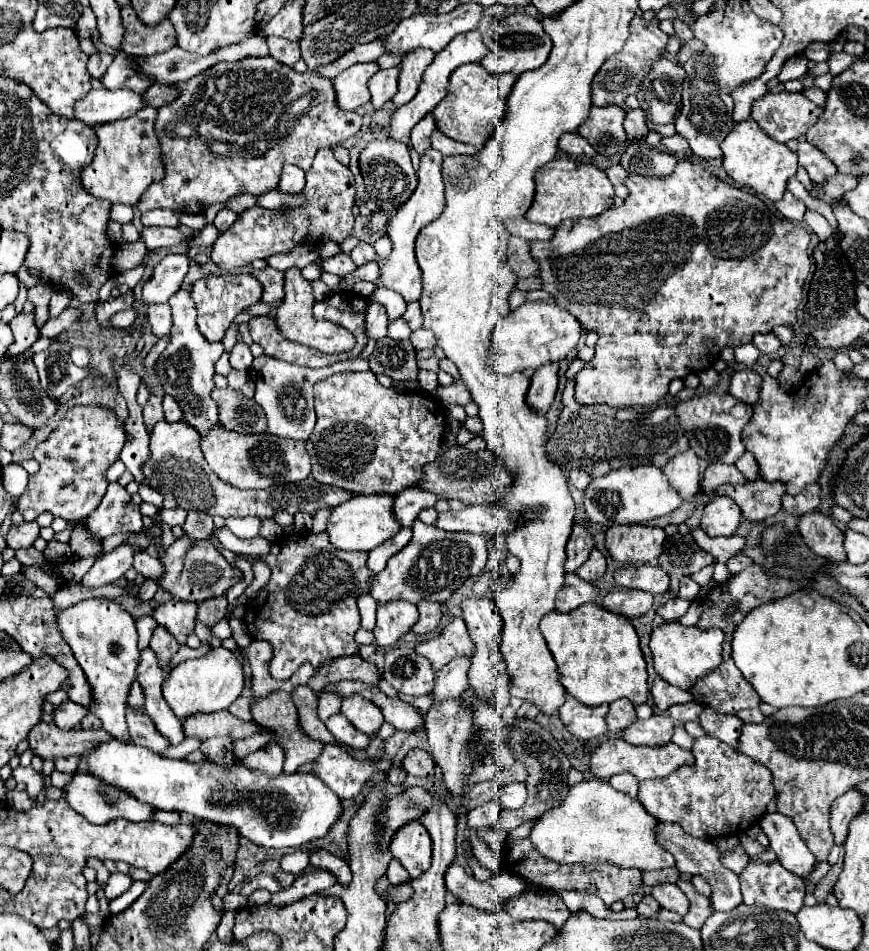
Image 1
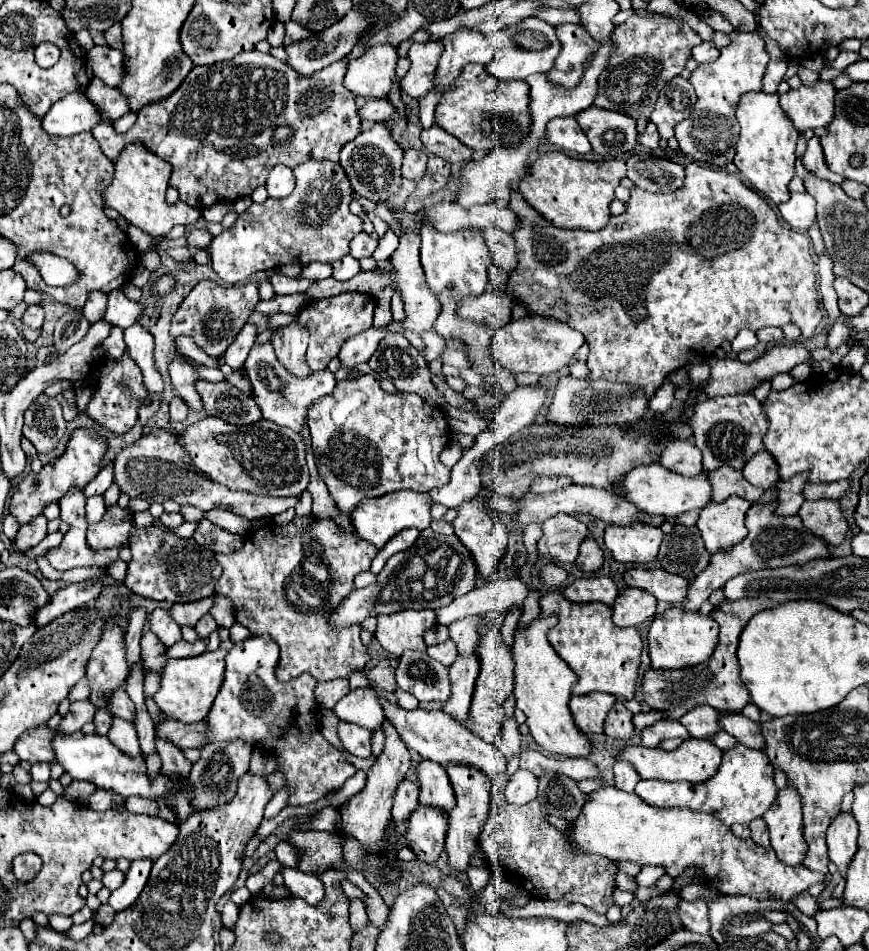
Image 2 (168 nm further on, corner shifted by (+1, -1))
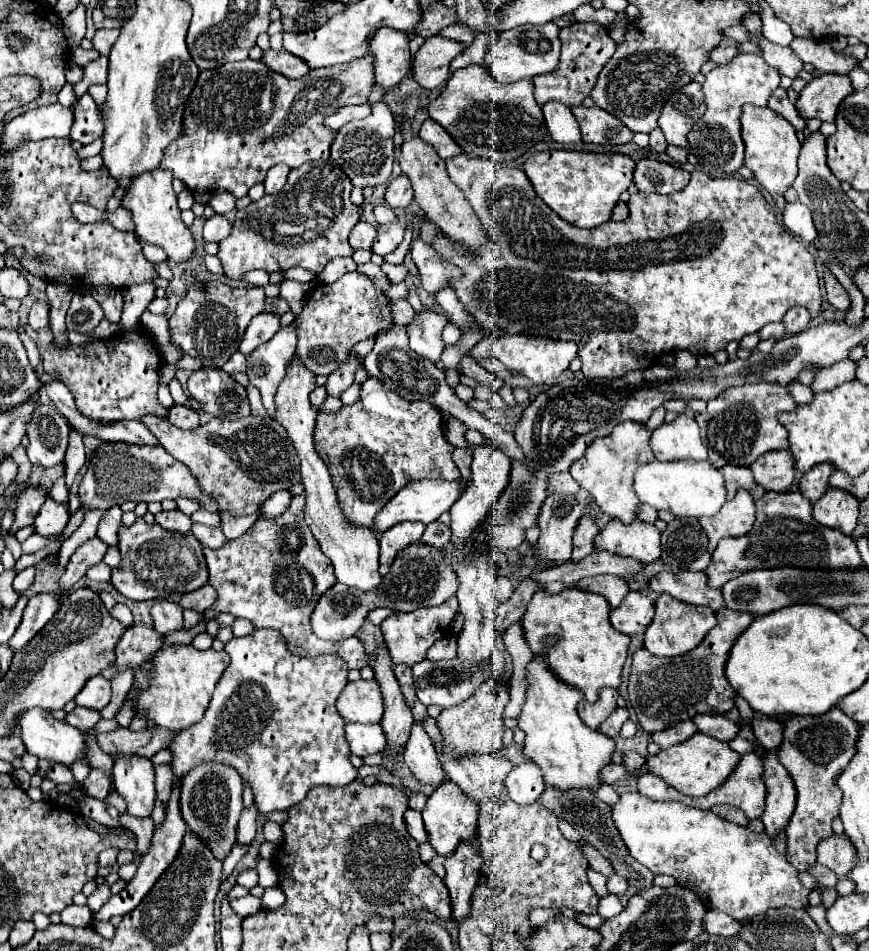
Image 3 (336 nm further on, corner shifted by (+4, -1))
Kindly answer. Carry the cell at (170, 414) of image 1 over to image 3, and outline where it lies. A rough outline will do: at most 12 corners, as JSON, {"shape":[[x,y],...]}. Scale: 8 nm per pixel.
{"shape":[[174,404],[168,420],[184,430],[196,430],[200,418],[194,410]]}

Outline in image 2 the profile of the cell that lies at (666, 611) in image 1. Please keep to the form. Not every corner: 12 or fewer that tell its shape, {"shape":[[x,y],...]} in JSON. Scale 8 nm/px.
{"shape":[[753,504],[749,536],[689,584],[681,604],[697,612],[743,572],[829,556],[797,516]]}

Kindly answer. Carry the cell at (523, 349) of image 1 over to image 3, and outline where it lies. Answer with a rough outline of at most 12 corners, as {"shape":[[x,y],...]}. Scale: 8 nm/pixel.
{"shape":[[502,336],[492,354],[542,384],[576,358],[576,342]]}

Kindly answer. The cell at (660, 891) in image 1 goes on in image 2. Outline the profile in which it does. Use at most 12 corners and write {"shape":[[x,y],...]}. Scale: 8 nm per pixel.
{"shape":[[681,900],[677,914],[687,930],[709,934],[707,904]]}

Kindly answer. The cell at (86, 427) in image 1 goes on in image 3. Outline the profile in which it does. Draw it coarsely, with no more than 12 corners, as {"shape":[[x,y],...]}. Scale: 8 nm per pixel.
{"shape":[[24,488],[14,510],[16,518],[10,534],[32,526],[46,492]]}

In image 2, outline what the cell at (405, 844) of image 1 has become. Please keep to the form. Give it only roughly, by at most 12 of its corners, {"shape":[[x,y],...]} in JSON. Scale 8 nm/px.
{"shape":[[417,808],[403,838],[417,860],[433,864],[445,846],[447,816]]}

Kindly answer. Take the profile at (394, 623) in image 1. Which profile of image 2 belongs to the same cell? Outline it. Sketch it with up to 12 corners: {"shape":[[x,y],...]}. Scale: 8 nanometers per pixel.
{"shape":[[433,610],[377,618],[375,638],[387,652],[423,652]]}

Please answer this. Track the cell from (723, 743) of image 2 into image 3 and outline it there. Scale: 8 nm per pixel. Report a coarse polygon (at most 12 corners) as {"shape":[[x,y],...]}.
{"shape":[[746,738],[730,742],[730,748],[738,754],[756,752],[760,744]]}

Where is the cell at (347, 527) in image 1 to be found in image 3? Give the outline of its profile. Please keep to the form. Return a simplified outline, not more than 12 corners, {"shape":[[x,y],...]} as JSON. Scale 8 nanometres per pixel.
{"shape":[[462,478],[410,482],[376,516],[384,532],[430,522],[464,494]]}

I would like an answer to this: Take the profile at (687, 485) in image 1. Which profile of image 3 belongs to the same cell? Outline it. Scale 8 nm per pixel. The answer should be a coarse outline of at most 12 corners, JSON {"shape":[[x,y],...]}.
{"shape":[[680,414],[652,432],[658,460],[706,460],[698,424]]}

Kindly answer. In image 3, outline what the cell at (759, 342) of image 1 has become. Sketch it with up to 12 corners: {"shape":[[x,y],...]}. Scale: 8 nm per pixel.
{"shape":[[766,324],[760,338],[784,338],[784,324]]}

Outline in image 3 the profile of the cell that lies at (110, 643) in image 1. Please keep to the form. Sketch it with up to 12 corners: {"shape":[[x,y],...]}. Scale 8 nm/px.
{"shape":[[114,758],[114,786],[134,818],[156,802],[148,758]]}

